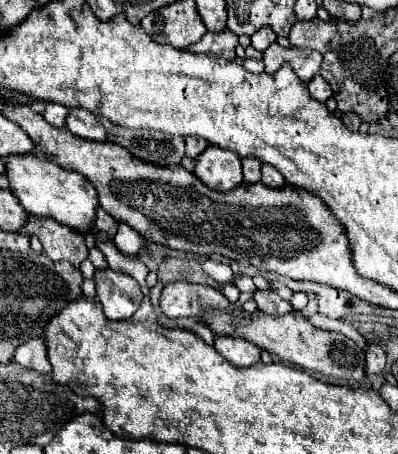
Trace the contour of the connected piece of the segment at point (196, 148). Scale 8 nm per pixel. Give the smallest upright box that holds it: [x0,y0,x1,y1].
[186,136,210,158]

